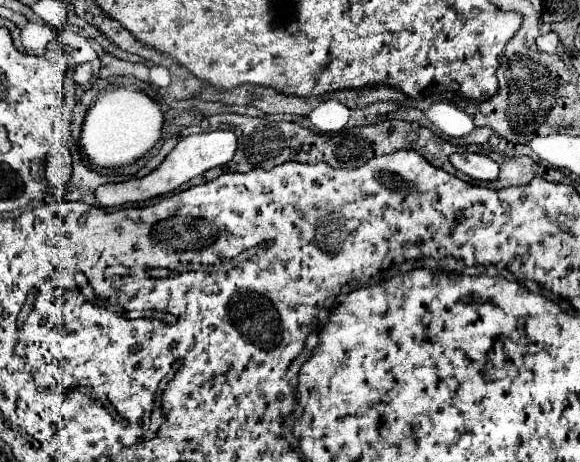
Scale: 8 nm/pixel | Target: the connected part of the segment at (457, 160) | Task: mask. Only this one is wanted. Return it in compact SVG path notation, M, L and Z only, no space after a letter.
M454 153L450 155L450 163L464 175L478 179L478 181L494 181L498 175L498 165L486 155Z

